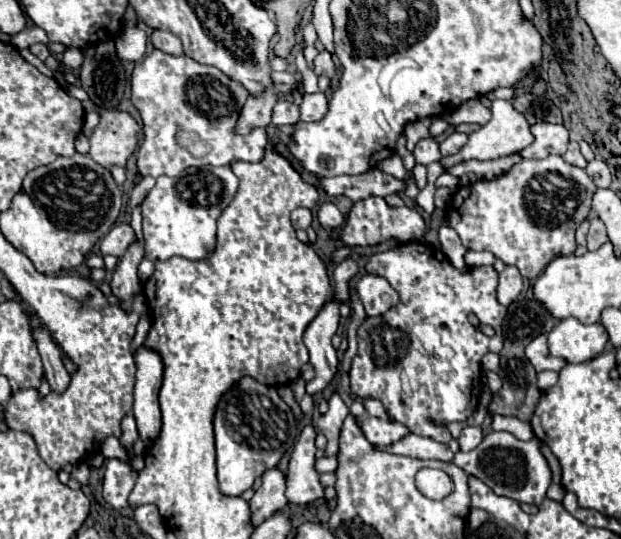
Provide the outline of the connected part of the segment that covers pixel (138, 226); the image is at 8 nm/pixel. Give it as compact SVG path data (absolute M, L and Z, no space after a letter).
M141 205L135 207L132 210L131 213L131 222L130 225L135 231L135 235L138 238L138 240L141 242L142 245L145 244L144 237L143 237L143 232L142 232L142 209Z

